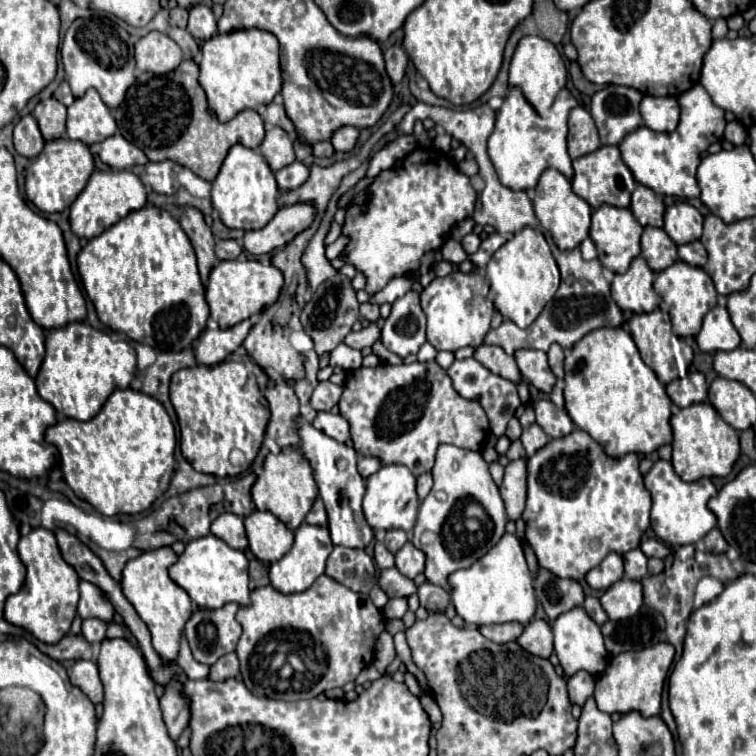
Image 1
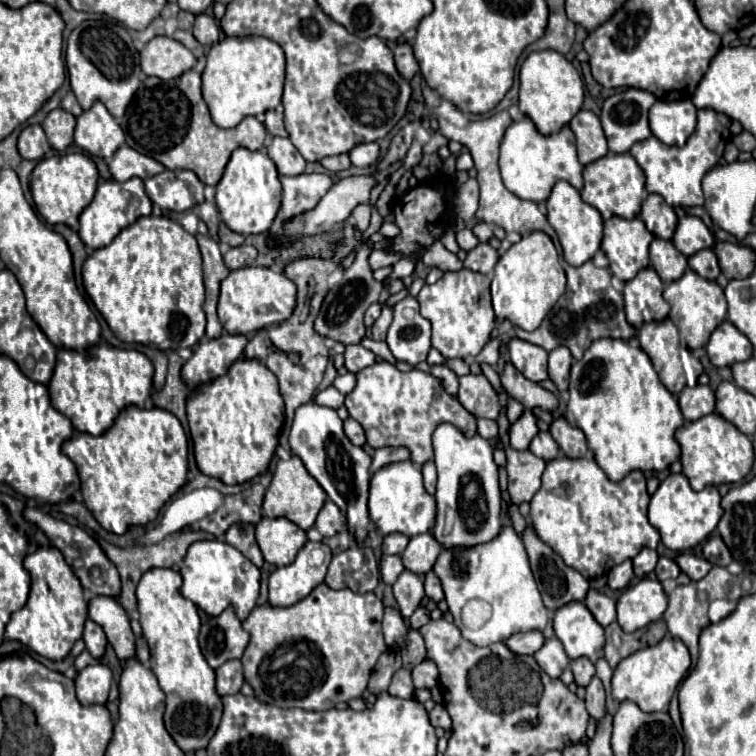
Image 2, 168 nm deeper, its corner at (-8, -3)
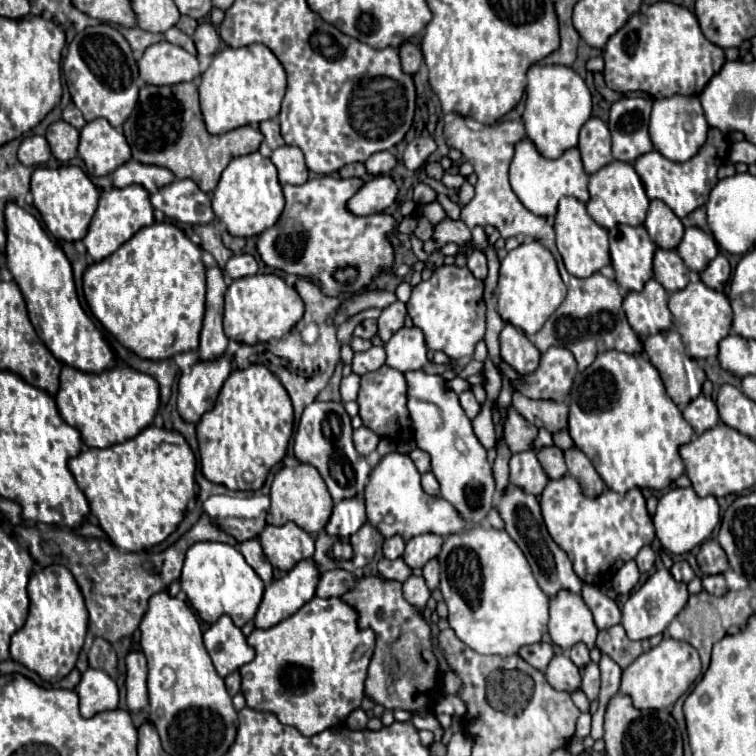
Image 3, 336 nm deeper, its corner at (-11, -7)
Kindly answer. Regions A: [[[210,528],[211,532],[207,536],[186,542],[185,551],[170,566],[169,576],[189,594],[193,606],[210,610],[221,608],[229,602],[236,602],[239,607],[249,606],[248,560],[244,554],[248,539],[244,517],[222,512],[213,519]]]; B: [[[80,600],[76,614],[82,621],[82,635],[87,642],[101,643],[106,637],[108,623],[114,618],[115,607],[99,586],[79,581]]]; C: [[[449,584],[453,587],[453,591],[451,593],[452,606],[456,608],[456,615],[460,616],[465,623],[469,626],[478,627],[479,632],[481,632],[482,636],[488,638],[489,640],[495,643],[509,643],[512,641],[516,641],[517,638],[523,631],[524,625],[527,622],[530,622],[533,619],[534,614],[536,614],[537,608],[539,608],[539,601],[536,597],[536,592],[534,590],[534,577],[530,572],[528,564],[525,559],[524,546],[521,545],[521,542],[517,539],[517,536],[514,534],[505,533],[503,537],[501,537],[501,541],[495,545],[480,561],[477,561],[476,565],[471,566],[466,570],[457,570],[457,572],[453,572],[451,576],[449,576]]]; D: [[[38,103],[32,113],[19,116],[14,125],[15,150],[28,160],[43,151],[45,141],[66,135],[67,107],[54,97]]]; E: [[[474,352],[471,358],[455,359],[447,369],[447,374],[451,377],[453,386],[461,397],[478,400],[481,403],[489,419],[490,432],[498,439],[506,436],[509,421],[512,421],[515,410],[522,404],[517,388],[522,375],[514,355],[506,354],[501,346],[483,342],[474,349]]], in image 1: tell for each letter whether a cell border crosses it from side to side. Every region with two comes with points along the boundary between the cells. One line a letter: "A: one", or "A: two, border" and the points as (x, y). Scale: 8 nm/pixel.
A: two, border (209, 533), (213, 533), (232, 547), (243, 551)
B: two, border (83, 619), (86, 617), (98, 617), (108, 622)
C: two, border (523, 625), (518, 621), (508, 621), (482, 624), (478, 627)
D: two, border (32, 113), (40, 134), (45, 140)
E: two, border (471, 357), (475, 357), (493, 372), (507, 377), (516, 384)

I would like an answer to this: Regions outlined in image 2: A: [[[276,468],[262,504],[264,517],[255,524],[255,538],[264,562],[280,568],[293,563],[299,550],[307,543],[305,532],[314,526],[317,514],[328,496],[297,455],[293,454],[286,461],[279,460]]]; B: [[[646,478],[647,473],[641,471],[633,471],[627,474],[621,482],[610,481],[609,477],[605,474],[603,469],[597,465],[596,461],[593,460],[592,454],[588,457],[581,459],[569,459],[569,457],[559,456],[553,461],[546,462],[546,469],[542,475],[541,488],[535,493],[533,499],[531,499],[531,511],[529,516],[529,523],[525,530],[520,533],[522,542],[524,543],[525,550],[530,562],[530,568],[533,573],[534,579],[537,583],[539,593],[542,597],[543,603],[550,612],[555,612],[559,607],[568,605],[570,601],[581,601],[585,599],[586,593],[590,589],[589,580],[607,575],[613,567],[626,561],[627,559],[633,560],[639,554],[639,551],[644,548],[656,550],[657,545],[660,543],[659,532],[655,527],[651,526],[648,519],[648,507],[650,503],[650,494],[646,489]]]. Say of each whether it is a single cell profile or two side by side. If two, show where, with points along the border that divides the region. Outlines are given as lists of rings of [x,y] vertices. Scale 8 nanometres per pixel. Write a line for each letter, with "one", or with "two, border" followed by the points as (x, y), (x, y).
A: two, border (264, 516), (288, 518), (305, 531)
B: two, border (529, 522), (536, 533), (568, 566), (572, 566), (588, 580)

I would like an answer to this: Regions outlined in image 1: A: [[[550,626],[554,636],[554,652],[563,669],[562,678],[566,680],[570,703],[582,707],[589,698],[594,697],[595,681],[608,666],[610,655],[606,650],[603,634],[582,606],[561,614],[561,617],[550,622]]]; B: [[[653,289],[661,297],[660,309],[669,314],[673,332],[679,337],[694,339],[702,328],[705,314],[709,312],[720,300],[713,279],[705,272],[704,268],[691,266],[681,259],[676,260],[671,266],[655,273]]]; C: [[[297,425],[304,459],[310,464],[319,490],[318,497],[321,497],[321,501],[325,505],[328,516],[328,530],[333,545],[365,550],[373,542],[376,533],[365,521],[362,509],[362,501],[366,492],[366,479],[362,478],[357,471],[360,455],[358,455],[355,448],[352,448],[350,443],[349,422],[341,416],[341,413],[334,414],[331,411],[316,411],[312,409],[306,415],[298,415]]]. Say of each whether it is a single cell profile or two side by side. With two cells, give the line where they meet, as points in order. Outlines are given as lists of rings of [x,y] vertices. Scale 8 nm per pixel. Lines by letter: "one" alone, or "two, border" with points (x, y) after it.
A: two, border (596, 678), (588, 671), (582, 670), (577, 671), (566, 680)
B: one
C: two, border (317, 411), (313, 416), (312, 425), (334, 439), (350, 444)

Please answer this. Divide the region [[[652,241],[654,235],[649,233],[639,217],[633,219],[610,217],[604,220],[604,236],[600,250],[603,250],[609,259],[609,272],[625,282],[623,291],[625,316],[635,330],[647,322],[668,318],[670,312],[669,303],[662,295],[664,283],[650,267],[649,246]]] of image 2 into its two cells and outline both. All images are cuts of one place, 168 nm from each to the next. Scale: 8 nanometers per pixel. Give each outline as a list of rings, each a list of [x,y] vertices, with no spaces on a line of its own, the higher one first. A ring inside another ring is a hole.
[[[610,217],[604,220],[604,236],[600,250],[609,259],[609,272],[623,282],[631,281],[641,272],[641,269],[650,267],[649,246],[654,241],[654,235],[649,233],[639,217],[623,219],[621,217]]]
[[[651,267],[641,269],[634,279],[625,282],[625,316],[635,330],[647,322],[668,318],[670,306],[662,295],[663,290],[663,281]]]

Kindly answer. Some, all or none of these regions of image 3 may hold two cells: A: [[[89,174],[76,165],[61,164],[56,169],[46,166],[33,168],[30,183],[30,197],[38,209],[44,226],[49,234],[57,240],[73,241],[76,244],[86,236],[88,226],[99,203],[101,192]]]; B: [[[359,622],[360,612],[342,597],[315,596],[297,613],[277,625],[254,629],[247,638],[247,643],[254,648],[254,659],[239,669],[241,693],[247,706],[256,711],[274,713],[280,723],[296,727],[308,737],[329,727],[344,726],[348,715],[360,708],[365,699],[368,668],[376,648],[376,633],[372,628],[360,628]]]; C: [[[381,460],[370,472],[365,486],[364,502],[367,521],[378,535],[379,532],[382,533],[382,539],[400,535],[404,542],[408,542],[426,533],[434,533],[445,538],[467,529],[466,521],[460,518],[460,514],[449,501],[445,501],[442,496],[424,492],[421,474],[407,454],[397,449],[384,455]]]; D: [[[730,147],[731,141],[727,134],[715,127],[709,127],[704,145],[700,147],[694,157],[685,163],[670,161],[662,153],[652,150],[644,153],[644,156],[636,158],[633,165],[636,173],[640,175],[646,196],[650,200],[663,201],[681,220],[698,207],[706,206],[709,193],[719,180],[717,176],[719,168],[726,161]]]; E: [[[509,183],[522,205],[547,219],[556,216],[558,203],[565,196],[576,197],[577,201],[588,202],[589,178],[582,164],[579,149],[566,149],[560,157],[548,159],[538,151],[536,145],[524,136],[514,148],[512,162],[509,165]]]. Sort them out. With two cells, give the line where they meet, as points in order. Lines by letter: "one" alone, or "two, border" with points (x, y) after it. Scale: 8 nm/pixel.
A: one
B: one
C: one
D: one
E: one

